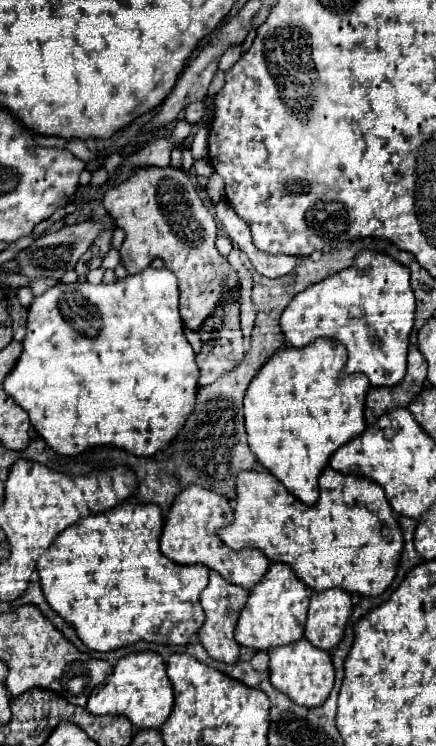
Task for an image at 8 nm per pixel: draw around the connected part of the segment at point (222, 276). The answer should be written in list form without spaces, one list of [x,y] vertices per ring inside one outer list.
[[[174,166],[138,168],[128,180],[120,182],[114,190],[108,190],[102,202],[116,226],[126,232],[120,256],[128,274],[142,272],[152,258],[162,258],[166,268],[176,274],[180,314],[188,328],[198,330],[200,322],[212,314],[212,308],[220,302],[224,292],[238,292],[240,280],[236,270],[230,264],[224,264],[222,254],[214,246],[218,232],[214,216],[200,200],[184,170]]]

